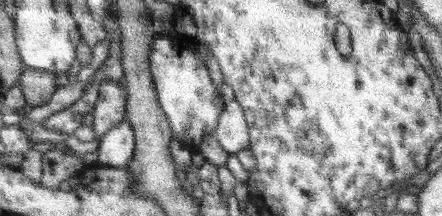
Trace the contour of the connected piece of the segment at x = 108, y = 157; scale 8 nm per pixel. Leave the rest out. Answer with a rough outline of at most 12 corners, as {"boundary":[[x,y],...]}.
{"boundary":[[127,117],[99,140],[99,165],[124,168],[135,134]]}

